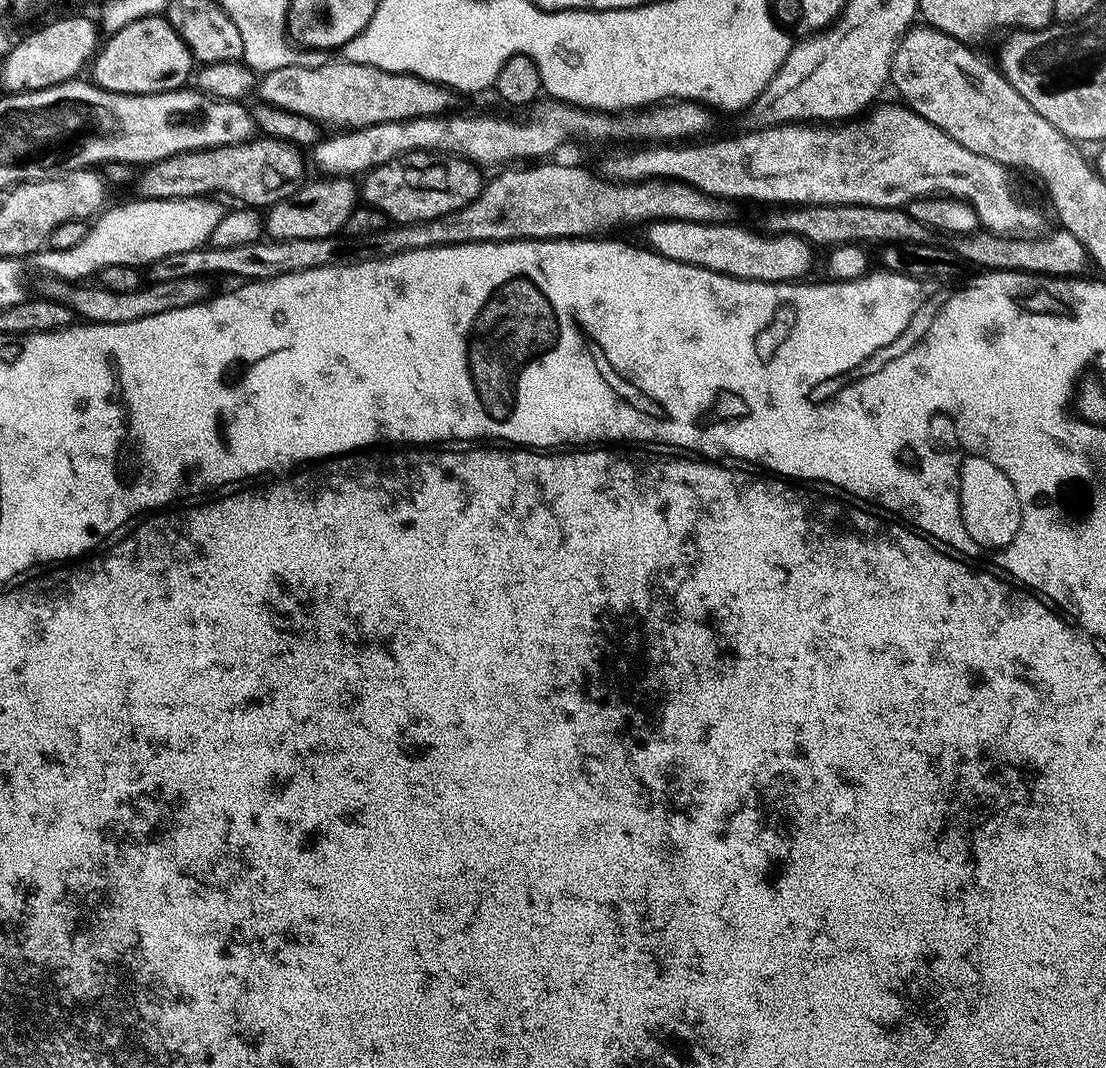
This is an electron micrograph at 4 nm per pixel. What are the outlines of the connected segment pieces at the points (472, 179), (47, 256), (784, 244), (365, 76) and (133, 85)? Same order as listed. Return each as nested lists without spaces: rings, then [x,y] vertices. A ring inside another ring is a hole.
[[[407,152],[367,173],[358,192],[367,207],[377,208],[391,223],[426,222],[430,218],[442,218],[442,214],[450,214],[450,210],[470,206],[486,183],[486,176],[480,172],[483,171],[477,165],[460,156],[442,152]]]
[[[132,198],[129,204],[120,204],[117,208],[110,209],[109,207],[101,211],[89,227],[86,238],[82,238],[82,242],[74,246],[74,250],[62,250],[61,252],[41,250],[35,253],[34,261],[36,260],[37,266],[42,271],[49,272],[49,277],[65,282],[84,282],[95,277],[106,266],[126,266],[127,264],[147,266],[158,258],[166,258],[166,254],[178,254],[178,250],[203,248],[209,243],[214,226],[218,226],[218,218],[222,218],[225,213],[225,209],[219,208],[213,200],[215,199],[141,200]]]
[[[653,220],[647,225],[647,247],[674,262],[693,264],[739,280],[787,284],[800,282],[812,268],[813,245],[797,236],[773,236],[763,231],[739,228],[736,222],[699,224],[685,220]]]
[[[343,58],[329,59],[326,64],[307,69],[287,66],[263,73],[258,80],[258,96],[270,108],[298,114],[321,126],[337,124],[340,130],[365,128],[386,122],[442,116],[453,111],[457,93],[444,84],[435,84],[405,72],[382,70]]]
[[[157,14],[138,18],[138,22],[130,22],[126,26],[122,26],[118,31],[111,33],[107,39],[105,44],[103,41],[99,45],[90,64],[90,72],[92,68],[91,83],[98,85],[102,90],[117,92],[118,94],[130,94],[131,96],[174,92],[178,88],[185,87],[193,75],[192,51],[188,49],[186,42],[182,42],[178,30],[174,30],[174,26],[170,26],[170,22],[163,15]]]

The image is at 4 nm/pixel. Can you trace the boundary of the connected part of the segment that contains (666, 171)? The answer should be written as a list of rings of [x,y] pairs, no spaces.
[[[895,102],[896,104],[875,105],[866,115],[860,119],[839,124],[807,124],[797,122],[795,124],[782,124],[778,127],[762,128],[754,132],[742,132],[740,136],[732,138],[724,138],[716,142],[708,144],[656,144],[653,146],[640,146],[638,150],[616,150],[608,153],[599,171],[608,179],[615,180],[621,183],[632,183],[638,180],[651,179],[669,179],[684,181],[688,185],[694,186],[696,189],[702,190],[711,196],[722,197],[724,199],[738,200],[754,200],[756,202],[766,202],[768,206],[807,206],[807,205],[868,205],[882,206],[883,208],[899,208],[905,207],[910,201],[927,198],[931,195],[947,195],[949,197],[959,199],[965,203],[969,203],[972,209],[975,210],[977,218],[980,220],[980,225],[985,231],[997,233],[1000,236],[1016,236],[1016,237],[1032,237],[1043,235],[1047,229],[1046,220],[1043,214],[1034,206],[1024,202],[1017,202],[1012,186],[1008,180],[1009,171],[1003,164],[994,162],[993,159],[985,158],[980,154],[974,154],[973,151],[961,146],[958,142],[954,142],[952,138],[944,131],[938,129],[933,123],[926,122],[924,118],[913,111],[909,106]]]

